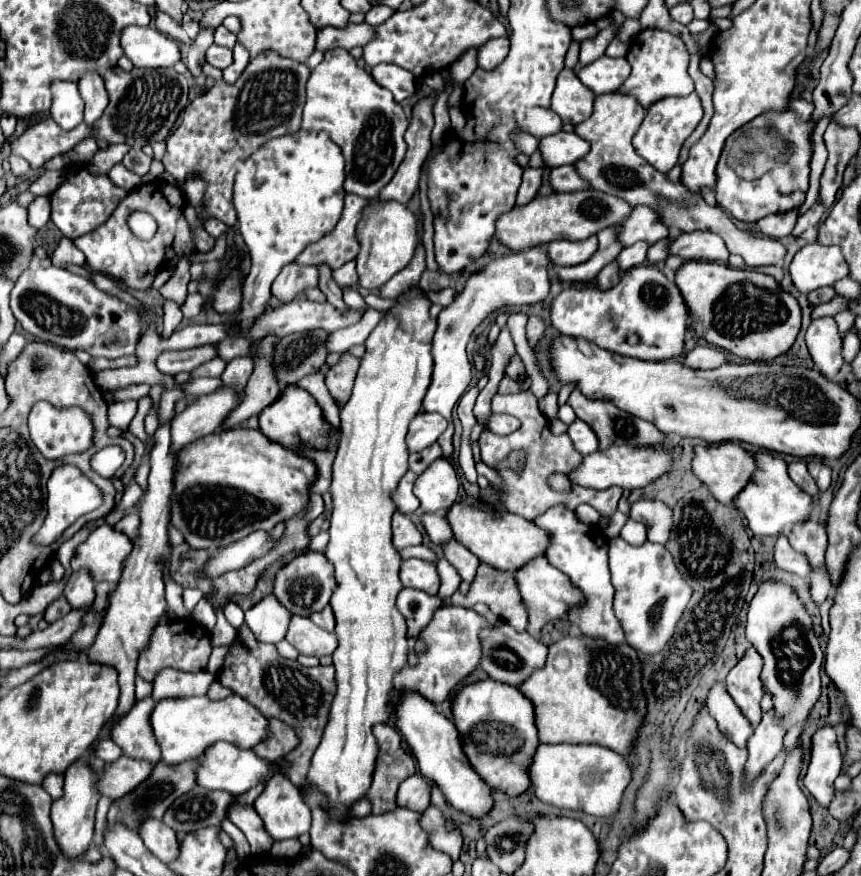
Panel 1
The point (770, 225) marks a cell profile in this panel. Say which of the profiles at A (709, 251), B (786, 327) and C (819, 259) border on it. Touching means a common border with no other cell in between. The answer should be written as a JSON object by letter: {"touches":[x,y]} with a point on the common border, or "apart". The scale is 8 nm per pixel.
{"A":"apart","B":"apart","C":"apart"}

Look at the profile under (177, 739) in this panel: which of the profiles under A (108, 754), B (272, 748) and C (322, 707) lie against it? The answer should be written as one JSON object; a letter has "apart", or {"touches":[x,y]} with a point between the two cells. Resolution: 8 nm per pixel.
{"A":"apart","B":{"touches":[266,738]},"C":{"touches":[252,705]}}

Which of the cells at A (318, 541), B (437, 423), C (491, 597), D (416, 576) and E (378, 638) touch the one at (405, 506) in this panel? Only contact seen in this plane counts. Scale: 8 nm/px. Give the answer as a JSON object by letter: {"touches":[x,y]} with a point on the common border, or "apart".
{"A":"apart","B":"apart","C":"apart","D":"apart","E":{"touches":[395,489]}}

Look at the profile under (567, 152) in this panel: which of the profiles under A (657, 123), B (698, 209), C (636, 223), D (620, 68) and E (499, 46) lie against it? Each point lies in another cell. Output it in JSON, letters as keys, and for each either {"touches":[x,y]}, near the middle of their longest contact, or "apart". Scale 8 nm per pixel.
{"A":"apart","B":{"touches":[586,141]},"C":"apart","D":"apart","E":"apart"}

